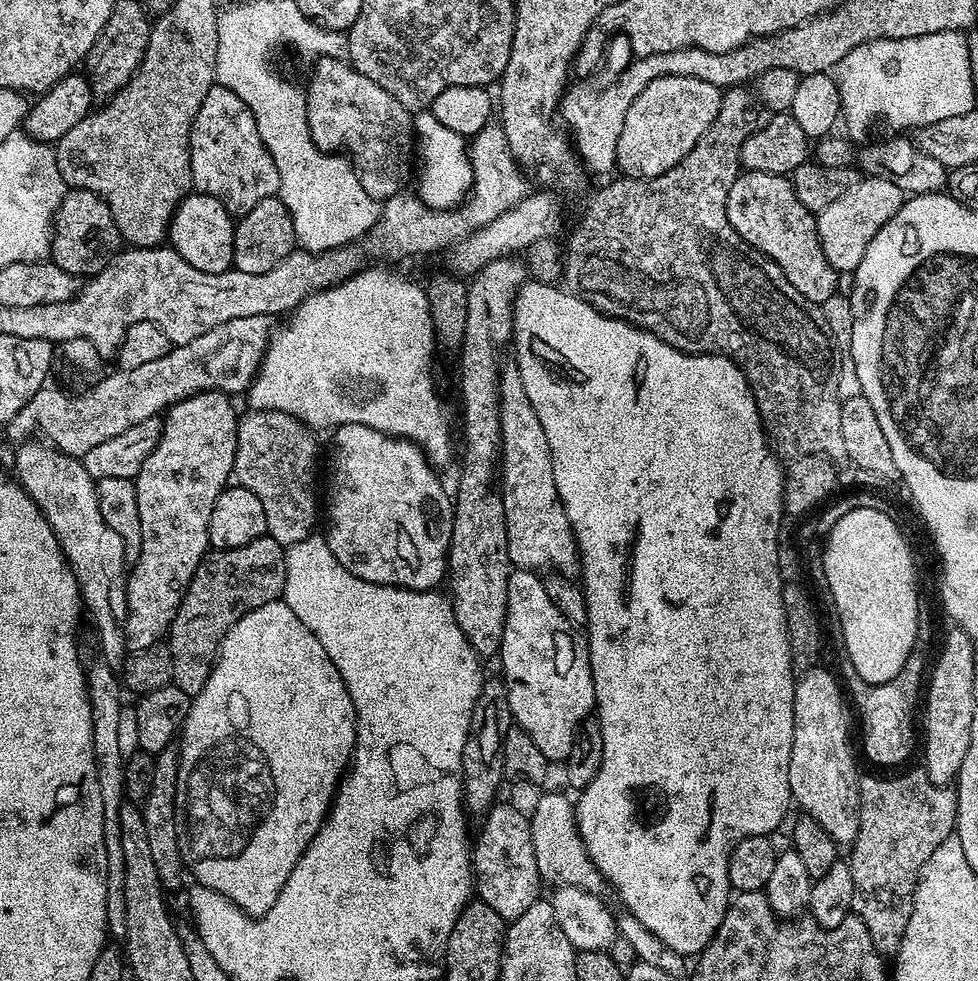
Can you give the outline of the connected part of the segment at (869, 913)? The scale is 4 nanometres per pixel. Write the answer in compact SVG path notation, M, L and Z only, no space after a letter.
M912 772L909 776L892 776L883 780L880 776L860 777L860 825L856 840L850 846L852 865L849 866L850 883L854 886L852 912L870 934L874 946L882 954L901 951L903 932L910 920L915 886L920 883L920 871L929 867L932 855L944 844L947 836L956 831L956 793L951 787L935 784L924 772Z

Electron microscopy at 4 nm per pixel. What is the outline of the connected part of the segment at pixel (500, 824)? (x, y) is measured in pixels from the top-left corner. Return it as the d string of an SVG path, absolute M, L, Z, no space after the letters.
M503 802L494 804L484 819L472 848L474 888L479 899L493 907L505 922L511 922L521 917L541 895L531 819L526 812Z

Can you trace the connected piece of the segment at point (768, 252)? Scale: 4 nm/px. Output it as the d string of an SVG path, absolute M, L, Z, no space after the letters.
M747 170L741 171L741 176L737 180L733 179L728 185L728 197L726 198L726 218L728 219L728 226L732 229L733 233L737 237L740 236L745 245L749 249L760 252L764 256L768 256L776 265L781 268L786 274L788 281L794 286L794 290L798 290L798 294L802 294L806 297L811 297L812 292L816 292L820 288L820 264L822 268L822 257L819 252L819 240L816 237L816 217L813 213L799 201L795 194L795 190L792 188L791 179L788 176L775 176L774 174L766 174L765 172L749 172Z

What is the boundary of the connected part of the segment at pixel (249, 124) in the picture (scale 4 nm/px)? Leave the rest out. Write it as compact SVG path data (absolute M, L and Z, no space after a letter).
M213 84L206 98L202 98L202 106L188 135L188 145L193 189L218 198L233 218L250 214L262 198L279 193L278 168L258 134L258 122L254 122L254 114L234 90Z

